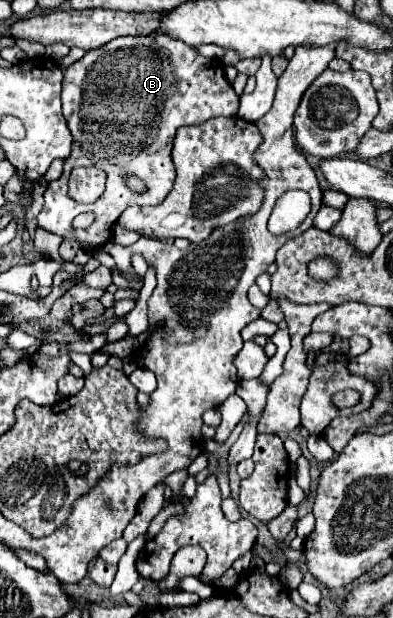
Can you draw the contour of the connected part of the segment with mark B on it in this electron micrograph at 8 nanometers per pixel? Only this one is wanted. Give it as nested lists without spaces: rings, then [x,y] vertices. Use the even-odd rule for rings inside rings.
[[[159,32],[159,34],[149,34],[149,36],[123,36],[123,38],[115,38],[115,40],[107,42],[107,46],[101,46],[99,50],[87,52],[81,60],[77,60],[75,64],[71,64],[71,66],[65,70],[61,100],[63,100],[63,116],[65,116],[65,120],[67,120],[67,124],[69,124],[71,134],[73,134],[71,156],[65,160],[63,174],[61,174],[57,180],[49,182],[49,186],[47,186],[47,190],[45,190],[45,204],[43,204],[43,210],[41,210],[39,216],[37,216],[37,224],[39,224],[41,228],[45,228],[45,230],[49,230],[49,232],[53,232],[53,234],[57,234],[57,236],[61,236],[63,240],[75,240],[75,242],[79,242],[85,252],[95,252],[97,248],[105,246],[105,244],[111,240],[111,228],[115,226],[119,214],[121,214],[127,206],[133,206],[133,204],[137,204],[137,206],[147,206],[147,204],[149,204],[149,206],[157,206],[157,204],[163,202],[163,198],[171,192],[171,186],[173,186],[173,182],[175,182],[175,164],[171,162],[171,146],[173,146],[173,138],[175,138],[177,128],[189,126],[189,124],[201,124],[201,122],[205,122],[207,118],[213,118],[213,116],[229,116],[229,114],[235,116],[235,114],[237,114],[237,108],[239,108],[239,96],[235,94],[233,86],[231,86],[231,84],[227,82],[227,78],[225,78],[225,66],[223,66],[219,60],[215,60],[215,58],[205,58],[205,56],[201,56],[201,54],[197,52],[197,48],[187,46],[185,42],[179,42],[179,40],[175,40],[175,38],[171,38],[171,36],[163,34],[163,32]],[[91,164],[107,172],[107,188],[105,188],[105,192],[97,198],[97,202],[93,202],[93,204],[79,204],[79,202],[71,200],[69,194],[67,194],[67,178],[69,178],[69,172],[71,172],[75,166],[91,166]],[[125,176],[135,176],[135,178],[139,178],[141,182],[145,182],[145,192],[135,192],[135,190],[131,190],[131,188],[127,186],[127,182],[125,182]],[[81,212],[93,212],[93,214],[95,214],[95,222],[93,222],[87,230],[75,230],[75,228],[71,226],[73,218],[75,218],[77,214],[81,214]]]

